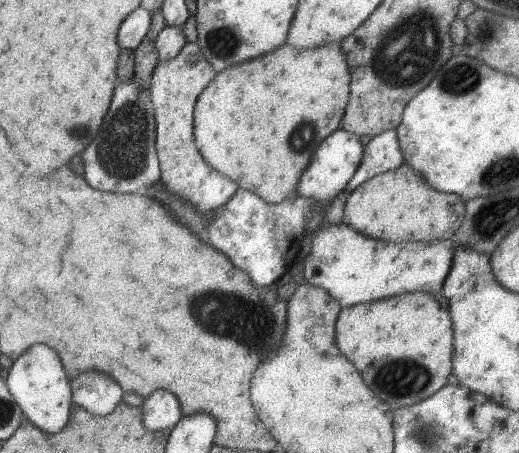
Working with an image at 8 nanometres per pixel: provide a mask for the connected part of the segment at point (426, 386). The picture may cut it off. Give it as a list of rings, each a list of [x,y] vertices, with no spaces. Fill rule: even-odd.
[[[414,292],[400,294],[392,298],[382,298],[376,302],[341,307],[335,322],[336,346],[344,358],[348,358],[354,368],[362,374],[364,382],[372,392],[392,404],[392,408],[408,406],[428,398],[444,386],[451,373],[453,330],[451,318],[446,309],[442,309],[430,294]]]

